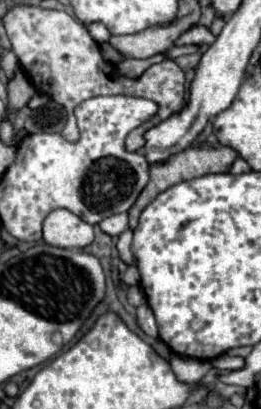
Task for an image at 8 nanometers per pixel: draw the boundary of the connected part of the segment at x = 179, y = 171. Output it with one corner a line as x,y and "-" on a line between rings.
199,145
199,147
189,147
177,155
173,155
171,159
167,159
165,163
157,163
157,165
151,165
151,173
149,173
149,183
147,187
141,191
141,195
137,197
137,201
133,203
133,207
129,209
129,229
133,231
137,227
137,221
139,221
139,215
141,211
147,207
147,203
151,203
161,191
169,189
171,185
177,185
181,181
187,181
187,179
197,179
197,177
203,177
203,175
209,175
209,173
227,173
231,169
231,163
235,161
237,153
231,149
231,147
223,147
223,145

